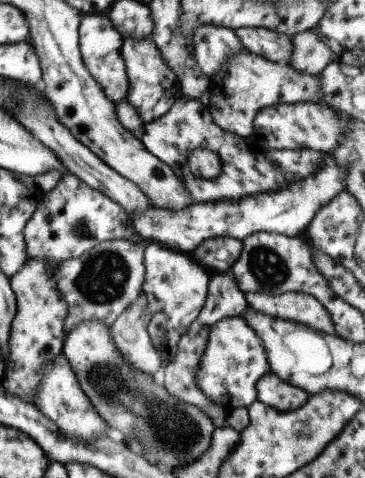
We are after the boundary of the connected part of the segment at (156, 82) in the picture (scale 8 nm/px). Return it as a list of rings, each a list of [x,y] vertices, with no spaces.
[[[127,36],[121,47],[121,56],[125,60],[127,80],[129,80],[126,100],[135,106],[137,113],[141,115],[141,119],[145,123],[165,115],[171,109],[171,105],[182,97],[182,94],[177,74],[161,57],[159,47],[152,40],[135,40],[135,38]]]

